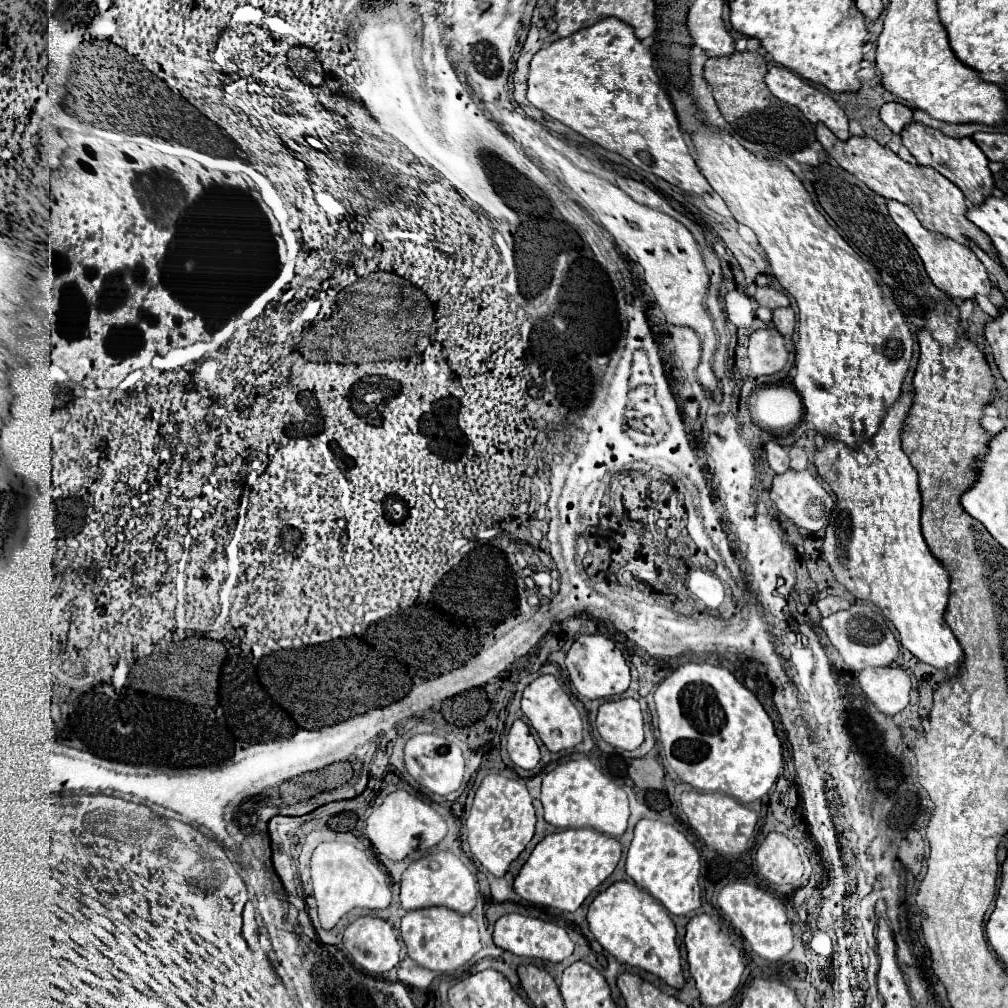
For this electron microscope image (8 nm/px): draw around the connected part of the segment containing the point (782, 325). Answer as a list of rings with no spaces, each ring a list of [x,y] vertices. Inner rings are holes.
[[[776,308],[772,312],[772,322],[784,338],[790,338],[794,332],[794,326],[796,326],[796,314],[792,308]]]

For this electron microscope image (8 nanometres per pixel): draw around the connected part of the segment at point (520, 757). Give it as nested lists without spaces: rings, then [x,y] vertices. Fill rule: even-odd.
[[[514,720],[510,732],[508,732],[508,754],[512,762],[524,770],[536,768],[540,762],[540,748],[530,734],[530,728],[522,720]]]

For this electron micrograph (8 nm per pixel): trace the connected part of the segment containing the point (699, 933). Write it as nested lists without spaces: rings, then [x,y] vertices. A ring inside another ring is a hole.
[[[698,914],[686,924],[686,948],[688,948],[688,966],[690,974],[700,992],[700,1002],[706,1006],[720,1006],[732,998],[734,990],[740,984],[744,962],[740,950],[732,944],[730,936],[722,932],[720,924],[714,922],[708,914]]]

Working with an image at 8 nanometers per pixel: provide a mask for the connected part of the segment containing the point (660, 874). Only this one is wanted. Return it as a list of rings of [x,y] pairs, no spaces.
[[[642,818],[634,828],[634,838],[626,856],[626,874],[646,888],[670,914],[688,914],[700,908],[700,854],[696,846],[672,824]]]

